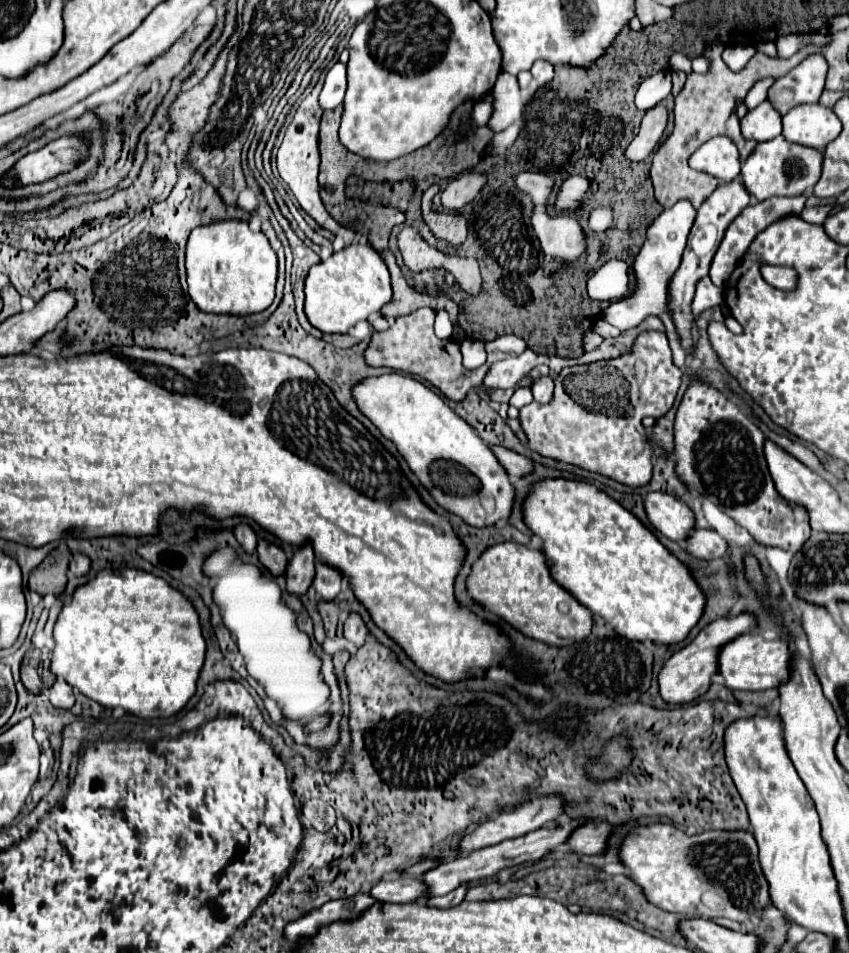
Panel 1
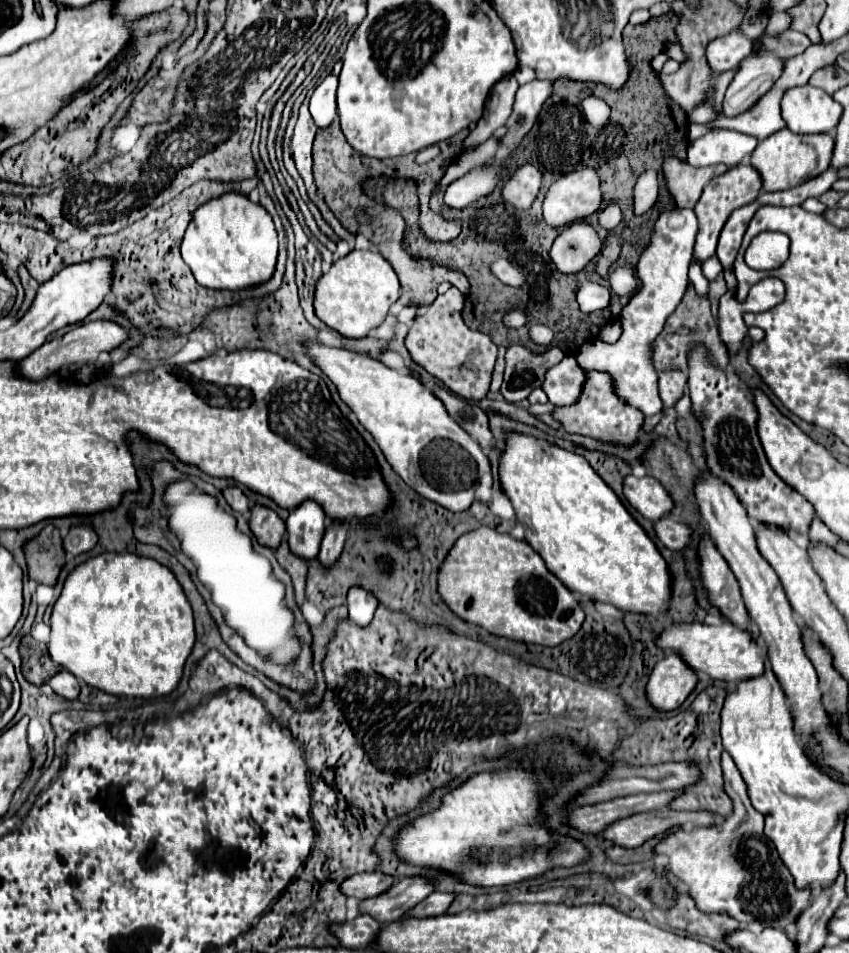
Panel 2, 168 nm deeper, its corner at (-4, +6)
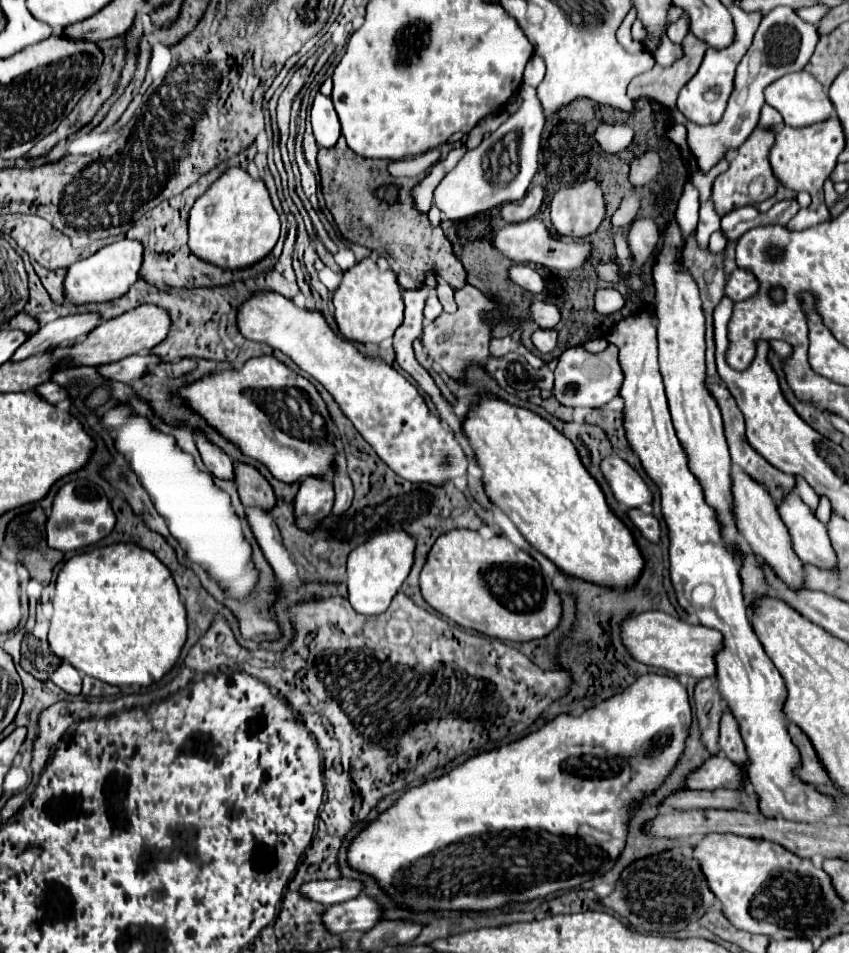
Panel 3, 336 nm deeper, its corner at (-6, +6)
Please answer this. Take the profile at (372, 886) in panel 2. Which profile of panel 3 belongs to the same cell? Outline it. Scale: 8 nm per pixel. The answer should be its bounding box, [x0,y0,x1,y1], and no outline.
[302,879,364,907]

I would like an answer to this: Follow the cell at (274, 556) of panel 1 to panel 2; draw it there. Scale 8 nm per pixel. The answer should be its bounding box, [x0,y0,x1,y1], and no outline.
[248,503,286,549]

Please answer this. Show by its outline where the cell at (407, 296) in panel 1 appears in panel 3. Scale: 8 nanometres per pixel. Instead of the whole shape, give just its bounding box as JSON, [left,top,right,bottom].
[318,137,466,291]

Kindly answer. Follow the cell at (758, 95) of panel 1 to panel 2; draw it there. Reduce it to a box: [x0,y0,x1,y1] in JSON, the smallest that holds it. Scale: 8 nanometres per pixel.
[766,13,792,31]

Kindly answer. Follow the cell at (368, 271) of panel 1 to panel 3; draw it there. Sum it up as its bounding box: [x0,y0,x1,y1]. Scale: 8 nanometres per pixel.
[332,257,404,343]

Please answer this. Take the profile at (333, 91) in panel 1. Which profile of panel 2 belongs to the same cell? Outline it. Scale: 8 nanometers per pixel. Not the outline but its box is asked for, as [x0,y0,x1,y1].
[310,75,338,129]

